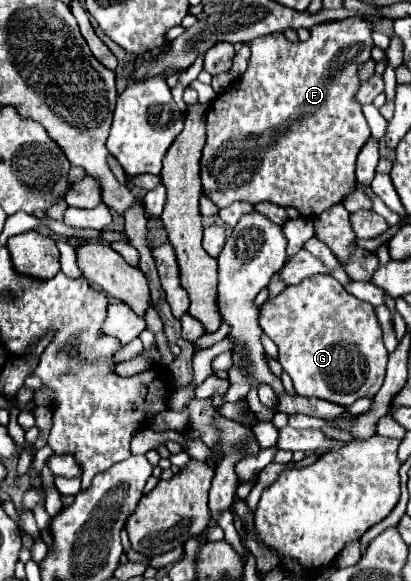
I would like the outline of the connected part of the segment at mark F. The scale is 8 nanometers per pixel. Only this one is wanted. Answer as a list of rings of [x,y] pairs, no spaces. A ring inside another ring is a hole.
[[[349,18],[341,22],[329,22],[329,24],[317,24],[317,28],[311,28],[311,36],[307,42],[289,42],[283,34],[269,34],[261,36],[257,40],[251,40],[251,60],[249,68],[223,92],[217,96],[207,112],[207,144],[201,154],[201,184],[203,192],[211,198],[211,202],[217,208],[225,208],[233,202],[249,202],[249,204],[259,204],[259,202],[271,202],[277,206],[285,208],[295,208],[301,216],[305,218],[315,218],[323,210],[339,204],[347,194],[355,190],[355,160],[363,144],[369,140],[369,124],[361,112],[361,104],[355,100],[355,92],[359,88],[359,78],[357,78],[357,68],[359,64],[367,62],[371,58],[371,24],[363,18]],[[263,138],[275,138],[269,146],[263,148]]]

